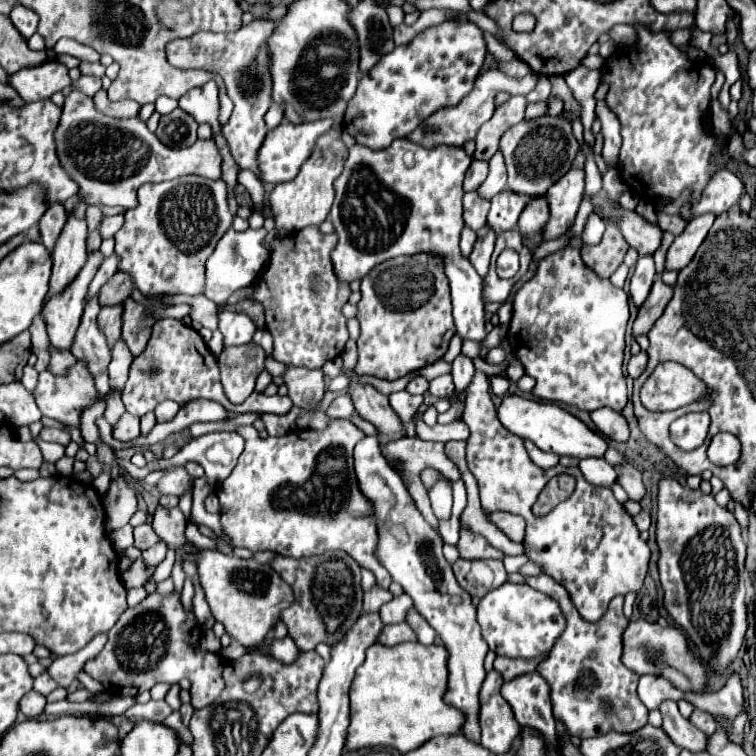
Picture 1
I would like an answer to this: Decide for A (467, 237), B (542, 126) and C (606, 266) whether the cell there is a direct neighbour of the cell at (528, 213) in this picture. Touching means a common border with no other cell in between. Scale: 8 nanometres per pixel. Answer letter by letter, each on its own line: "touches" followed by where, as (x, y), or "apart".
A: apart
B: touches (536, 196)
C: apart

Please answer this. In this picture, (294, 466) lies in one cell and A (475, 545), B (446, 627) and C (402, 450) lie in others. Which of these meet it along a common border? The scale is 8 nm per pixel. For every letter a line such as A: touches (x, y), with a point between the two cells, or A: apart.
A: apart
B: touches (370, 510)
C: apart

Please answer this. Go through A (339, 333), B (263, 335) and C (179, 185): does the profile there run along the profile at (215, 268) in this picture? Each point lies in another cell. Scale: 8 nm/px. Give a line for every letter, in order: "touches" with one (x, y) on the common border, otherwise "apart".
A: touches (264, 270)
B: apart
C: touches (209, 256)

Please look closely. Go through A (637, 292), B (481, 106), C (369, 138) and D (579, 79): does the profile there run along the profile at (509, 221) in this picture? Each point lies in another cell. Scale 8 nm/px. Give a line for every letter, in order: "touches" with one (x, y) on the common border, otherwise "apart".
A: apart
B: apart
C: apart
D: apart

